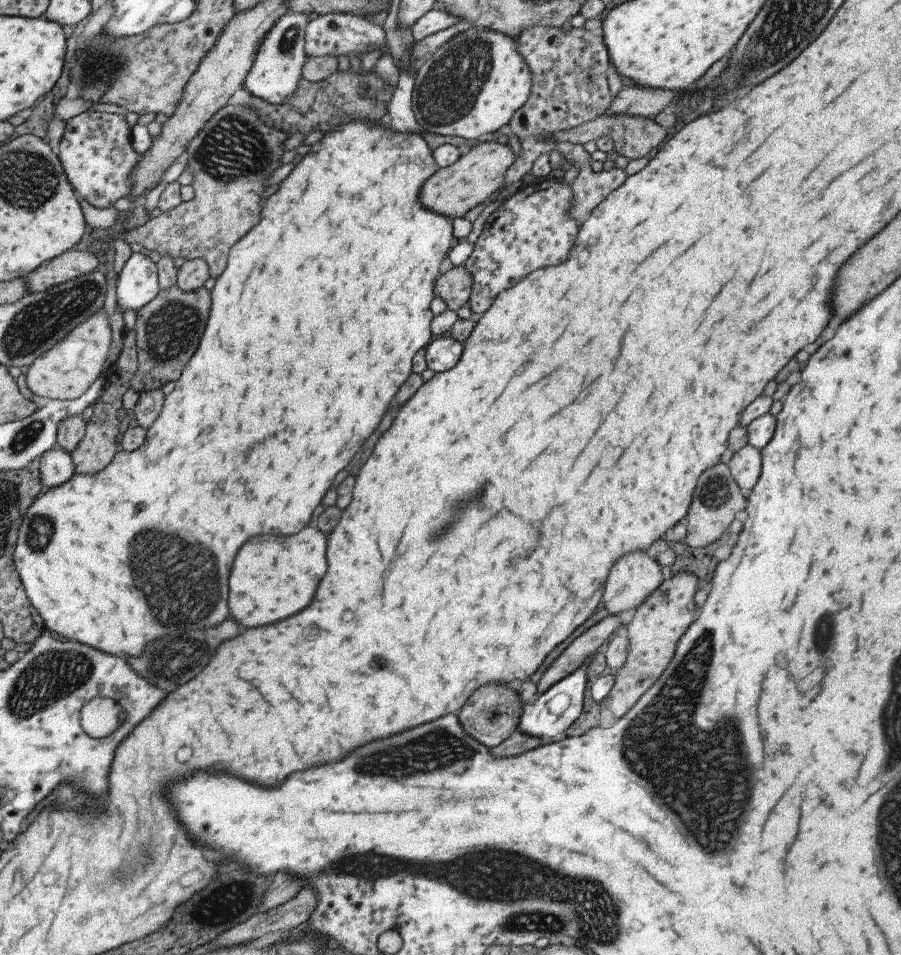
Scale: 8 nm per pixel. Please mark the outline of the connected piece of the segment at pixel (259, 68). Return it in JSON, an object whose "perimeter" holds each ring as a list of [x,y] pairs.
{"perimeter":[[[287,12],[268,28],[258,44],[255,58],[242,84],[249,94],[265,102],[277,104],[295,90],[307,58],[304,53],[304,28],[309,21],[306,13]]]}

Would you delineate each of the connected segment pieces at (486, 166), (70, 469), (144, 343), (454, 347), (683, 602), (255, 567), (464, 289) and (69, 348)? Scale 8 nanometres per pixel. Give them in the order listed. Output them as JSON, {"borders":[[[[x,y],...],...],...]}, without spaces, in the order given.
{"borders":[[[[482,142],[474,147],[463,150],[461,156],[449,166],[437,169],[423,184],[419,191],[419,202],[427,209],[445,217],[454,219],[462,217],[467,210],[473,206],[486,202],[492,192],[495,192],[504,184],[505,171],[514,163],[515,154],[507,143],[499,142]]],[[[55,446],[40,454],[37,459],[43,490],[69,480],[74,473],[74,464],[70,453],[57,449]]],[[[171,285],[159,290],[136,312],[134,343],[139,359],[136,371],[130,378],[131,390],[151,392],[151,389],[159,389],[168,381],[175,382],[179,378],[185,363],[199,344],[207,320],[209,300],[210,291],[205,287],[183,292],[177,285]]],[[[453,337],[432,338],[425,346],[425,362],[427,368],[435,373],[450,369],[457,364],[462,353],[462,343],[457,342]]],[[[676,572],[635,609],[633,619],[623,632],[628,640],[625,663],[613,671],[614,683],[607,698],[601,702],[601,709],[607,707],[614,716],[622,717],[659,678],[674,655],[677,641],[696,618],[693,594],[697,590],[697,581],[692,572]]],[[[313,526],[291,536],[249,538],[243,548],[237,550],[229,572],[227,608],[231,618],[245,628],[253,628],[303,610],[323,578],[325,568],[325,536]]],[[[462,266],[452,267],[434,280],[434,296],[439,296],[447,309],[456,311],[467,304],[470,284],[471,277]]],[[[101,308],[101,311],[88,316],[87,320],[72,328],[71,332],[68,332],[57,344],[33,360],[25,374],[27,388],[32,394],[50,399],[71,400],[80,397],[104,371],[110,342],[111,331]]]]}

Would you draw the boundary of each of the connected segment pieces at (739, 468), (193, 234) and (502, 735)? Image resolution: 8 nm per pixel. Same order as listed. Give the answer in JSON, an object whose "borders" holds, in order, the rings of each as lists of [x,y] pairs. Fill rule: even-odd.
{"borders":[[[[746,444],[732,454],[726,467],[741,490],[751,490],[759,476],[760,450]]],[[[225,105],[207,120],[186,146],[186,168],[194,176],[194,181],[188,188],[194,192],[192,198],[182,201],[175,208],[162,212],[157,217],[150,218],[126,234],[122,235],[122,230],[115,226],[113,239],[122,236],[127,244],[138,242],[148,252],[155,250],[160,256],[170,256],[173,259],[177,256],[183,257],[184,260],[203,259],[208,264],[208,276],[216,279],[225,268],[228,250],[243,234],[247,234],[249,228],[257,224],[263,180],[277,168],[280,156],[285,151],[282,144],[288,136],[263,124],[247,106]]],[[[493,683],[486,684],[483,688],[479,688],[479,690],[474,690],[466,700],[466,703],[460,708],[460,711],[455,715],[466,735],[475,738],[481,744],[485,744],[487,748],[493,748],[500,742],[503,742],[516,729],[521,712],[522,704],[518,696],[513,694],[513,690],[509,690],[509,686],[503,683]],[[499,708],[501,708],[503,716],[495,718],[495,724],[493,724],[491,714],[497,714]],[[499,724],[503,726],[503,732],[493,734],[495,726],[499,726]]]]}

